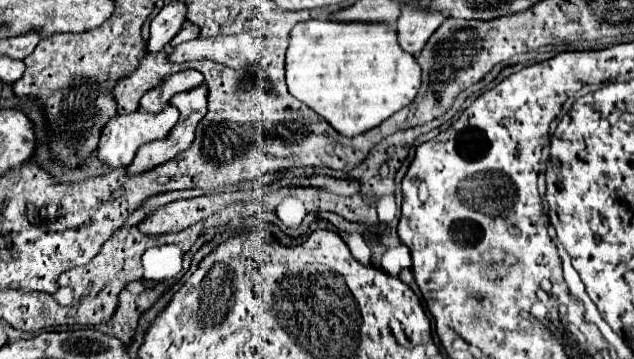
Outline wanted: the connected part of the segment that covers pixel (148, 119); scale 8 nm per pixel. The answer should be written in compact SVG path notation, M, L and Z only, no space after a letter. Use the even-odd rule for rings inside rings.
M169 105L169 109L165 109L165 113L157 113L157 115L145 113L143 109L129 113L129 115L117 115L117 117L113 117L113 121L109 121L109 125L105 125L105 129L101 133L97 159L109 169L129 167L137 149L145 143L169 137L169 133L177 125L177 119L179 119L179 113L177 113L177 107L173 107L173 105Z

